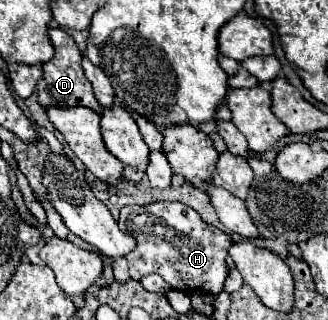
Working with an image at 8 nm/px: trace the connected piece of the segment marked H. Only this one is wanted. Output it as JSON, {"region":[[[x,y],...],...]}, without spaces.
{"region":[[[181,202],[123,206],[119,228],[131,234],[137,242],[135,250],[125,256],[129,262],[129,276],[133,280],[141,280],[141,276],[145,274],[159,274],[175,290],[209,294],[221,292],[227,278],[225,258],[231,246],[231,236],[203,222],[193,208]]]}

